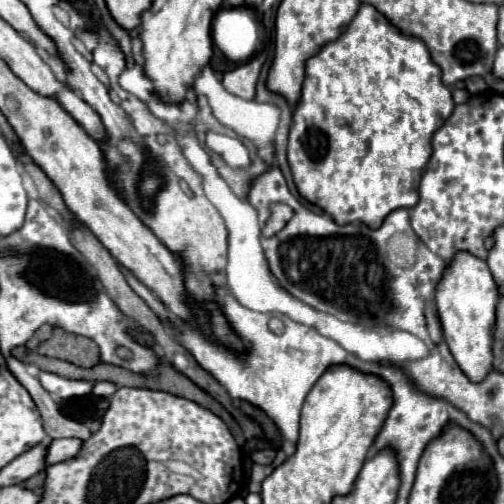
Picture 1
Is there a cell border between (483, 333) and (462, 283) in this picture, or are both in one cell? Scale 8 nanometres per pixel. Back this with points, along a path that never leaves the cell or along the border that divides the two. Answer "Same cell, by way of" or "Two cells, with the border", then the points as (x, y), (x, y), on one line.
Same cell, by way of (471, 325)

